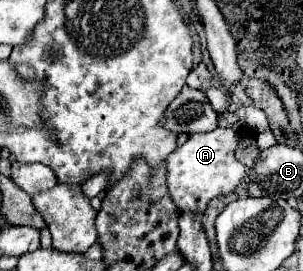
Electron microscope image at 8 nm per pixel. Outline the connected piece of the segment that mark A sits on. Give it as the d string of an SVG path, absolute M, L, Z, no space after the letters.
M216 127L210 133L192 135L182 147L178 147L176 151L172 151L166 157L166 183L168 183L168 191L170 191L170 197L172 197L172 203L176 205L176 211L180 215L182 213L194 213L194 215L202 213L210 199L214 199L218 195L228 195L246 177L246 167L234 159L234 151L236 149L238 149L238 135L234 133L234 129Z

